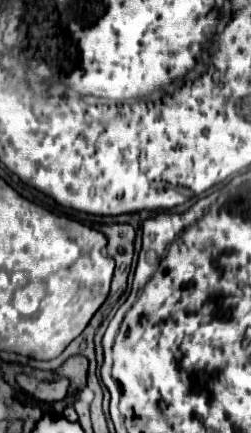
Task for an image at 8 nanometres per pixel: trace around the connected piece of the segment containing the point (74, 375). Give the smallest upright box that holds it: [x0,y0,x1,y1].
[57,355,89,395]

